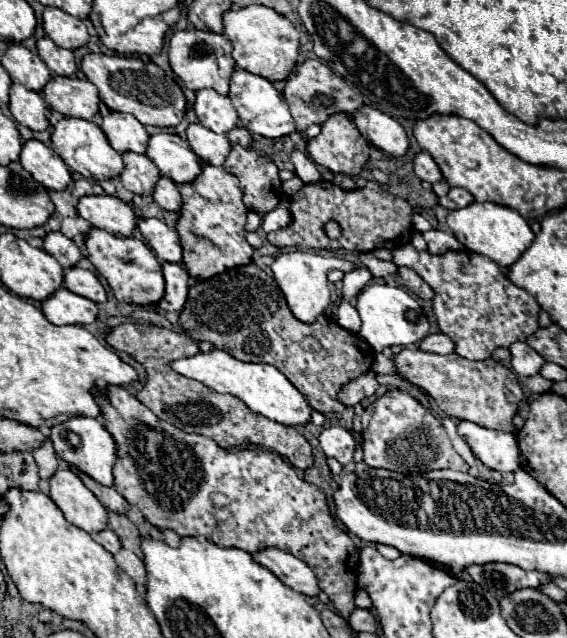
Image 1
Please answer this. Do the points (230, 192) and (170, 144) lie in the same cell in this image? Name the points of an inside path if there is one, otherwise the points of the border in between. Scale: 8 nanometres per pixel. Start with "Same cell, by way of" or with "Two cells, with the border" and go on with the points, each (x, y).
Two cells, with the border (177, 184), (186, 184), (187, 182), (193, 182), (193, 180), (195, 180), (195, 178), (198, 178), (199, 174), (201, 174), (204, 165)

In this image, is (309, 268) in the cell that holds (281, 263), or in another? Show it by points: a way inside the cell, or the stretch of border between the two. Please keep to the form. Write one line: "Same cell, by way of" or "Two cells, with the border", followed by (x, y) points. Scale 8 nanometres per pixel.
Same cell, by way of (295, 269)

